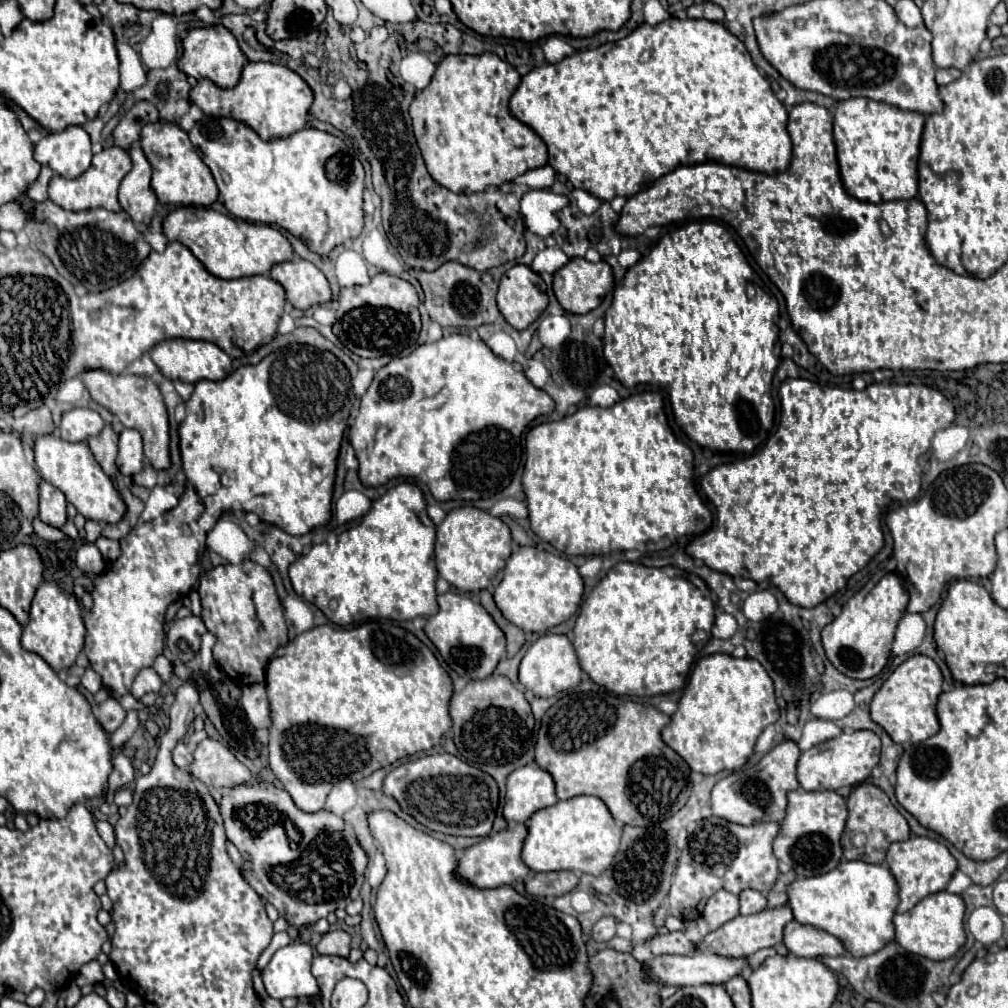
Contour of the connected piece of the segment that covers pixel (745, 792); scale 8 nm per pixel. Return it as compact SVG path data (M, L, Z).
M783 741L773 747L757 767L735 771L723 777L723 781L717 781L711 791L713 815L739 825L753 825L757 821L783 821L787 809L787 793L799 787L795 775L799 755L801 751L795 741Z

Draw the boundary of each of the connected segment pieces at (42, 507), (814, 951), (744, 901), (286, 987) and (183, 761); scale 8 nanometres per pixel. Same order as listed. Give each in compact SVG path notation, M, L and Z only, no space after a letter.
M47 481L39 483L39 519L51 527L61 529L67 521L67 501L65 495L49 485Z
M797 921L787 923L783 943L797 957L839 957L845 953L841 939L817 927L801 925Z
M745 889L741 893L741 915L753 915L767 907L767 899L753 889Z
M289 943L281 947L263 969L263 983L271 997L309 997L319 995L317 981L311 973L313 947L309 943Z
M177 743L177 747L173 749L173 761L177 767L189 767L193 761L193 753L185 747L185 743Z

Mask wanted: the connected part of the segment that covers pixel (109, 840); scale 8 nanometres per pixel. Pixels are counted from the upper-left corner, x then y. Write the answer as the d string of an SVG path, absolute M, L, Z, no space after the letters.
M96 818L94 820L100 837L107 843L110 849L113 849L113 847L115 847L115 833L113 833L113 827L111 827L108 821L97 820Z

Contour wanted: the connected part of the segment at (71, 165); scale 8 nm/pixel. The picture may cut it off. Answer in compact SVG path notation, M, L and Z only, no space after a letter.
M83 127L49 133L35 145L35 159L65 179L75 179L91 167L91 139Z

